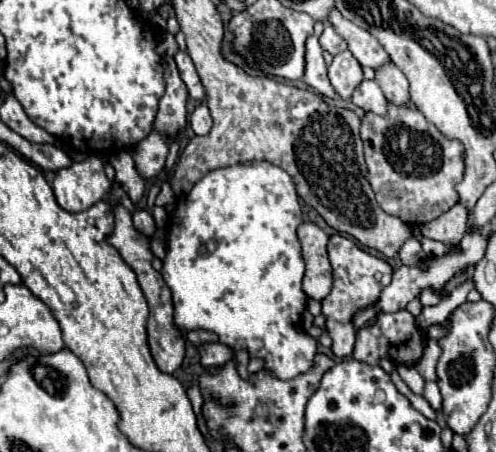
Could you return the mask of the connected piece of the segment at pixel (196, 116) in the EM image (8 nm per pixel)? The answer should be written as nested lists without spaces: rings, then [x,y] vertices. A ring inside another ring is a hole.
[[[199,105],[191,115],[191,127],[193,127],[195,135],[207,135],[211,125],[213,125],[213,121],[211,121],[207,105]]]

